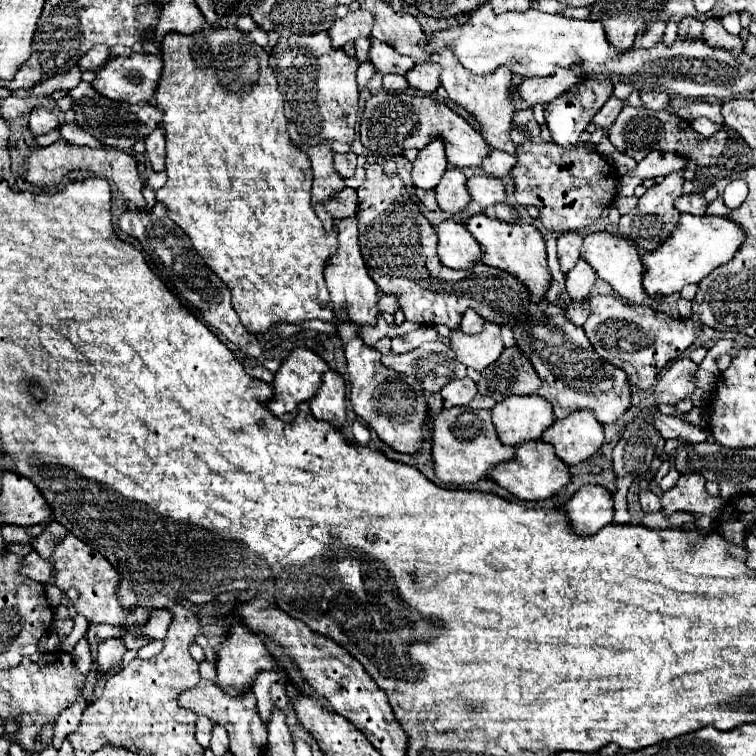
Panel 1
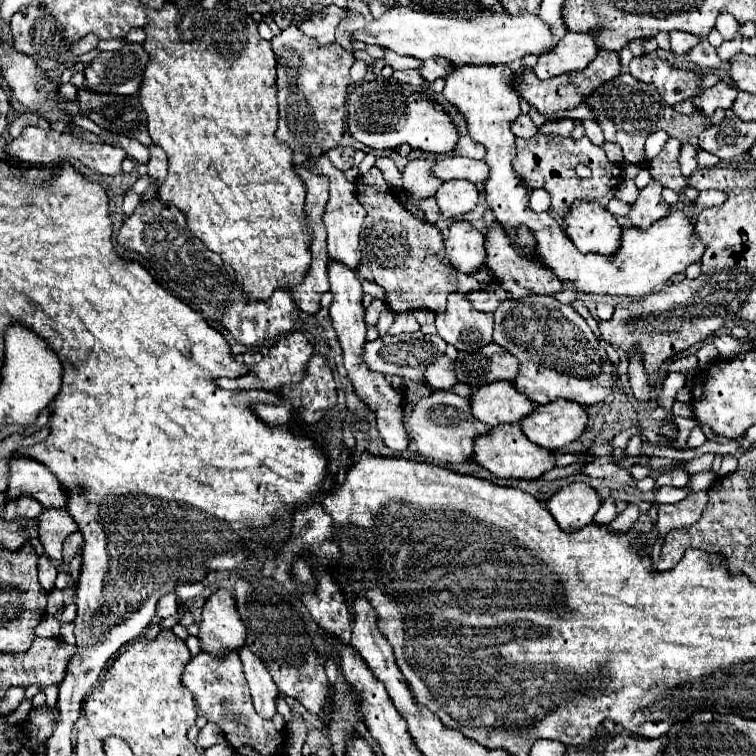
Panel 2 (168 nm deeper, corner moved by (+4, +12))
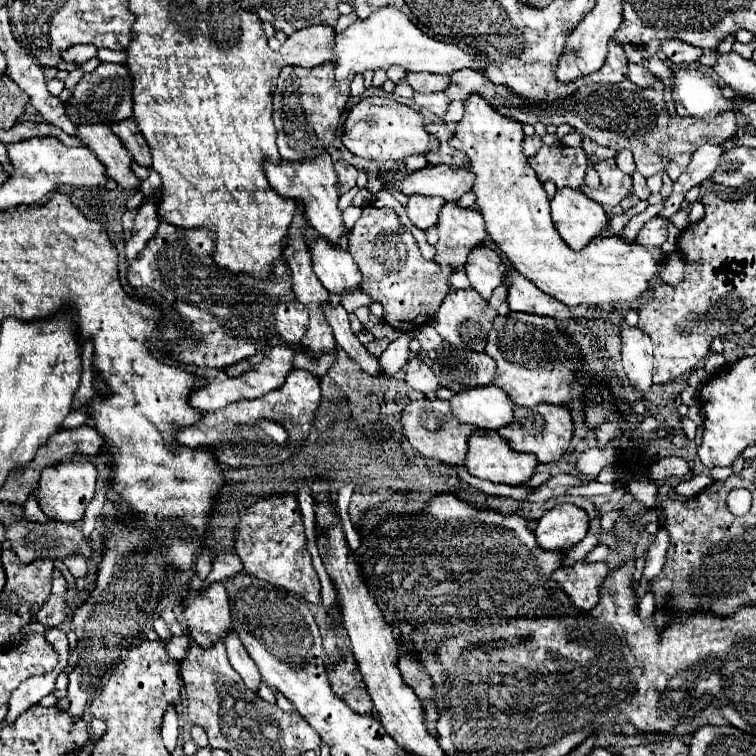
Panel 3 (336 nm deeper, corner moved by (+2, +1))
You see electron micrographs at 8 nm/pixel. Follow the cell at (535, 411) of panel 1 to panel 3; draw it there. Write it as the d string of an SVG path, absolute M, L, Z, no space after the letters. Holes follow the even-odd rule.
M495 385L475 387L451 399L451 411L461 423L479 429L501 429L513 423L515 403Z

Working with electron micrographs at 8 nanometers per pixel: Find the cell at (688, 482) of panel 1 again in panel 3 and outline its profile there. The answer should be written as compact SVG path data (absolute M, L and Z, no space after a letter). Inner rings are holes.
M659 527L657 535L655 535L655 541L649 547L647 563L645 563L645 569L643 569L643 577L645 579L651 581L653 577L659 575L659 571L663 569L663 563L665 563L667 547L669 547L669 531L665 527Z

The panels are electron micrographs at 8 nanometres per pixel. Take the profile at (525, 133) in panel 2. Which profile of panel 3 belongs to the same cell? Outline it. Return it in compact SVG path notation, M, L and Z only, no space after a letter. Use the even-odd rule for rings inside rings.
M539 135L525 137L525 139L523 139L523 155L525 155L525 157L533 157L533 155L541 149L541 145L543 145L543 141L541 141Z

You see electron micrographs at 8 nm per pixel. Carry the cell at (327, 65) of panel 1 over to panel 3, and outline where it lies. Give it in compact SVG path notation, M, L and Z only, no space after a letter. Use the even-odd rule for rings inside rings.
M323 63L317 67L283 65L273 93L273 121L277 129L277 147L285 161L309 163L319 157L327 145L341 137L341 115L349 101L351 79L335 79L335 65Z

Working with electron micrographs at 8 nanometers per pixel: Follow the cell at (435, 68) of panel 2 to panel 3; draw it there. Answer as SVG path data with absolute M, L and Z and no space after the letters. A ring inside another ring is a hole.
M461 69L451 75L451 83L445 89L445 95L451 101L465 101L471 91L477 91L489 105L493 105L501 115L507 115L519 123L543 123L543 125L561 125L569 123L575 131L591 137L601 147L621 151L629 149L635 157L637 171L645 177L655 175L657 171L667 171L673 181L687 169L691 155L705 143L725 143L729 137L737 133L735 115L733 111L725 111L711 119L697 119L697 117L679 117L671 119L663 101L663 83L651 89L639 89L631 81L615 83L613 87L603 89L601 85L579 87L571 97L561 99L559 103L529 103L503 85L491 83L485 73L473 69Z

